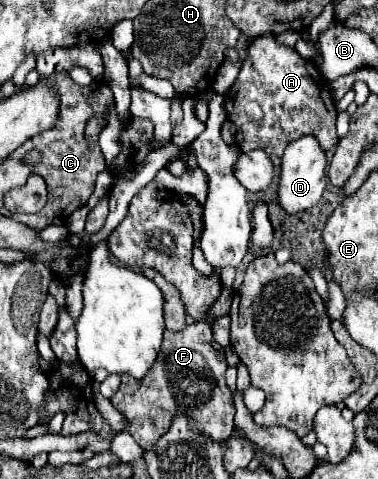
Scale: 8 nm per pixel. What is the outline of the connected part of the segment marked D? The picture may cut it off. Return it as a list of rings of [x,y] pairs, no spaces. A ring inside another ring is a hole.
[[[302,136],[286,148],[286,152],[282,156],[282,174],[280,174],[280,186],[278,186],[278,200],[280,200],[280,206],[288,214],[296,214],[296,212],[312,208],[320,202],[320,198],[326,190],[326,184],[328,184],[326,166],[328,166],[326,152],[322,150],[322,146],[316,142],[314,136]]]

